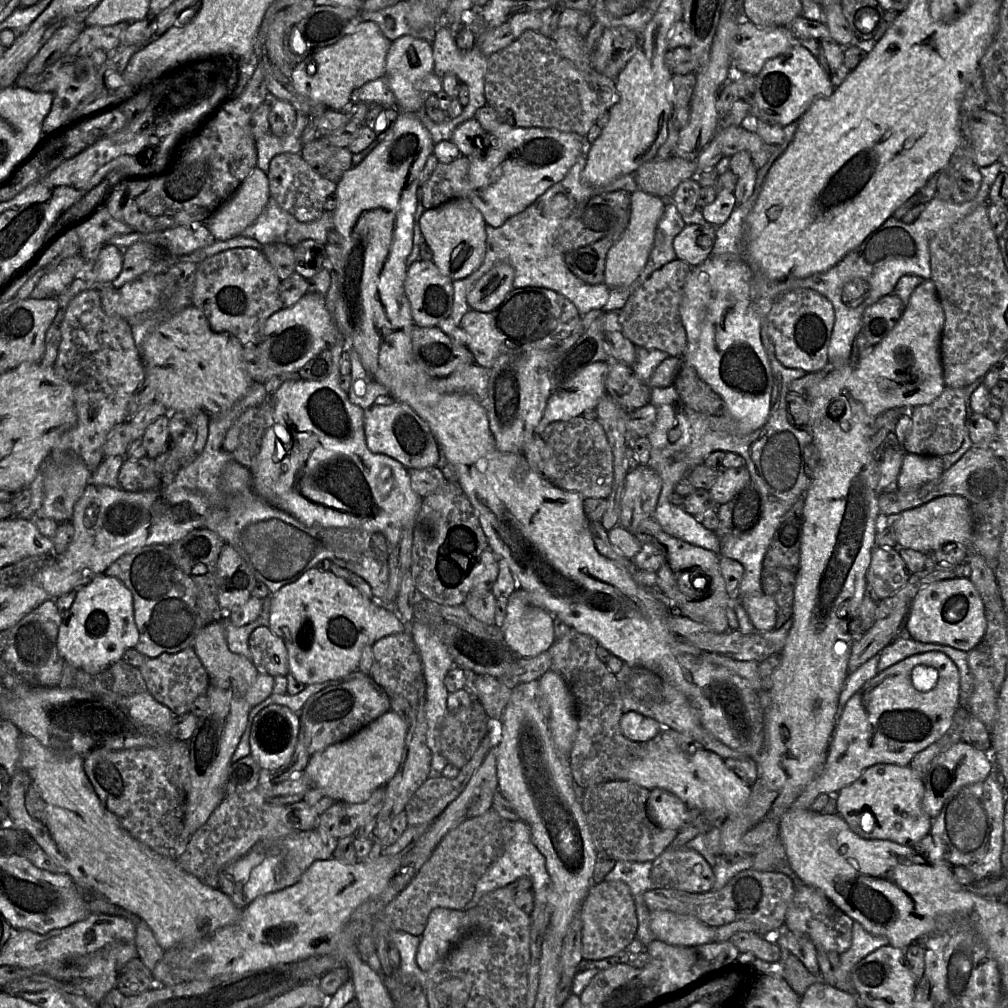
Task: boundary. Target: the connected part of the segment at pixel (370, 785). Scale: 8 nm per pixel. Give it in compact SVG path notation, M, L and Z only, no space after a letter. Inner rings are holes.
M393 711L380 716L348 739L310 756L303 774L311 786L335 801L361 803L396 774L406 745L408 726Z

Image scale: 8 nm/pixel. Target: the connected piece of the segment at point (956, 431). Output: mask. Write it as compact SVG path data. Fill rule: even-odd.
M945 388L930 404L914 407L909 417L911 426L902 445L907 453L941 457L956 452L963 443L969 417L964 388Z

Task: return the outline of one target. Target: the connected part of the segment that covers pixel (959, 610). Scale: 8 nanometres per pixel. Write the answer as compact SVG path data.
M967 578L935 581L923 587L911 602L905 628L917 642L940 644L968 653L981 642L987 629L984 603Z

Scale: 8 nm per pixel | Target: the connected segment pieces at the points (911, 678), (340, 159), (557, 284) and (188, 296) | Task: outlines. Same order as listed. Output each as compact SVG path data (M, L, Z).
M927 652L923 654L918 654L911 656L902 660L901 662L885 669L882 672L877 673L874 677L866 681L863 686L848 700L844 708L839 714L836 721L836 726L833 735L830 740L830 745L828 749L828 756L825 766L822 772L802 791L800 796L794 801L791 808L796 809L809 809L811 804L816 800L821 794L837 794L842 788L850 785L855 780L857 780L861 774L869 767L879 764L879 763L889 763L896 764L900 766L908 766L912 761L913 757L928 747L929 745L935 743L939 738L941 738L951 727L953 717L960 704L960 675L956 664L948 658L945 654L941 652Z
M321 137L304 145L301 156L322 177L336 184L352 168L353 154L348 147L330 145Z
M582 154L562 180L548 188L525 210L510 217L498 228L486 224L486 249L481 265L466 278L452 282L452 312L448 318L437 325L444 333L449 334L454 328L460 327L462 317L469 310L468 293L485 273L502 262L508 263L514 268L514 288L539 287L553 290L570 300L581 316L605 306L610 289L604 282L596 285L588 284L568 269L564 262L564 254L557 248L558 231L562 222L581 201L604 192L620 189L633 193L638 190L638 185L634 173L621 176L605 186L587 184L581 179L585 164L586 155Z
M178 263L161 273L147 272L137 279L115 288L111 284L98 285L101 304L109 316L125 319L131 326L132 333L144 320L158 320L158 323L170 319L192 305L192 291L197 265Z

